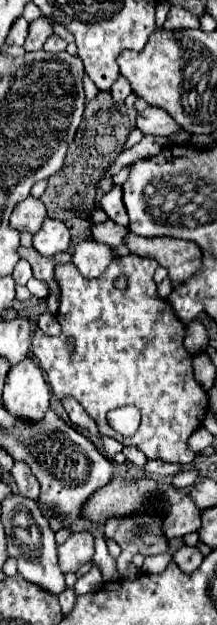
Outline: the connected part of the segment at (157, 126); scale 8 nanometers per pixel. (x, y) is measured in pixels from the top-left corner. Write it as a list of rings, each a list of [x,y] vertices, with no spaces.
[[[147,107],[143,113],[137,117],[137,127],[145,135],[161,135],[161,137],[171,137],[179,131],[183,131],[169,113],[161,111],[159,107]]]

